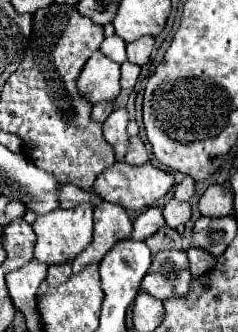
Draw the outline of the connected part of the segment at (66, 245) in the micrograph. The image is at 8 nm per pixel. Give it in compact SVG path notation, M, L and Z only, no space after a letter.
M81 204L81 208L71 208L63 210L59 208L57 212L49 212L45 216L39 216L33 224L33 230L37 234L37 244L35 244L35 260L53 266L53 264L65 264L75 260L93 240L93 208L87 204Z

